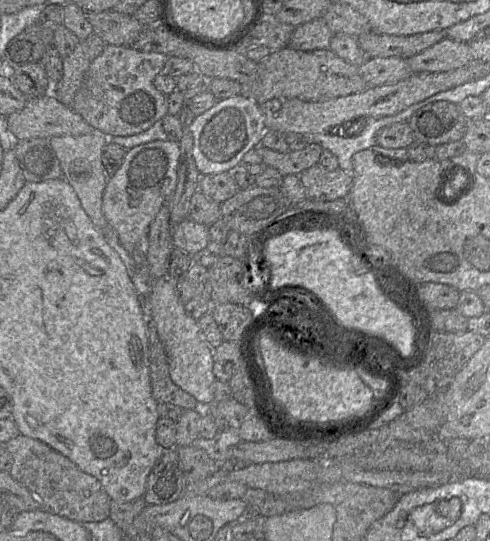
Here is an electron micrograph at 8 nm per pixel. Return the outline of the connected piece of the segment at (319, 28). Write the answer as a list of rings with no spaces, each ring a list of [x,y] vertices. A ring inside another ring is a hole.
[[[322,18],[314,19],[293,29],[288,47],[303,52],[326,50],[333,35]]]

